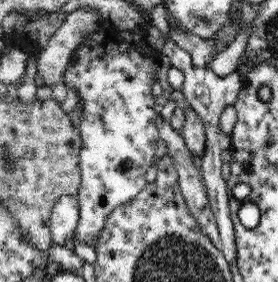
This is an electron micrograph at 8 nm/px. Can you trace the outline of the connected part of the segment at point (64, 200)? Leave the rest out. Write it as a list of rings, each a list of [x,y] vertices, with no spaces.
[[[65,195],[53,205],[50,231],[51,241],[60,247],[74,238],[79,223],[79,201],[77,196]]]

